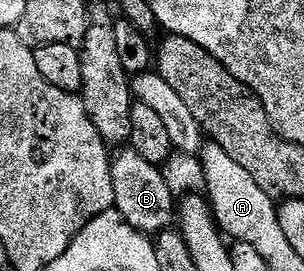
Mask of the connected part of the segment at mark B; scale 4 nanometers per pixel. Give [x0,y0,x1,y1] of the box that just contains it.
[111,147,177,235]

